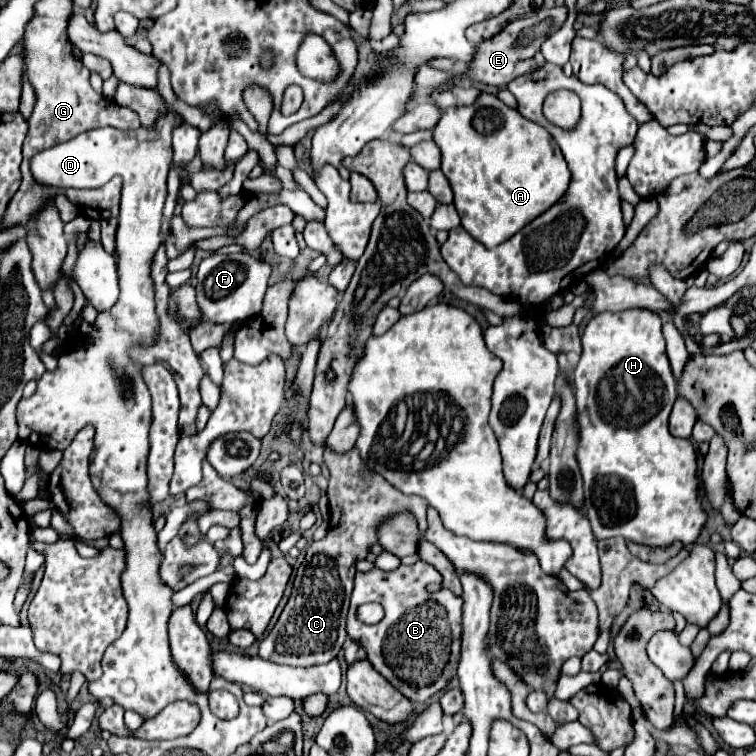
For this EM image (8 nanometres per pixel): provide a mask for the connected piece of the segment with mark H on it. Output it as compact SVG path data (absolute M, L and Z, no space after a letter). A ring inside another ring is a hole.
M628 309L620 313L598 313L594 315L582 335L582 357L574 369L574 397L578 407L578 425L580 425L580 445L578 445L578 463L584 477L584 513L592 525L596 539L610 539L610 537L624 537L626 541L634 541L638 545L646 547L668 547L674 543L682 543L684 547L694 545L698 535L702 533L702 527L708 519L700 499L698 499L698 463L696 463L696 449L690 439L678 439L672 437L668 428L668 419L674 399L678 395L678 383L672 377L670 363L664 349L664 337L662 337L662 321L658 313L646 311L646 309Z

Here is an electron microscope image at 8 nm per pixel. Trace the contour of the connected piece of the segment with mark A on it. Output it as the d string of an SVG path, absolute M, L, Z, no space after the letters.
M484 93L470 107L446 109L434 127L434 141L442 151L442 171L452 185L454 205L462 219L462 227L488 249L508 241L526 223L542 215L542 211L548 211L562 199L570 185L570 169L552 135L540 125L524 119L516 109L506 107L496 95Z

